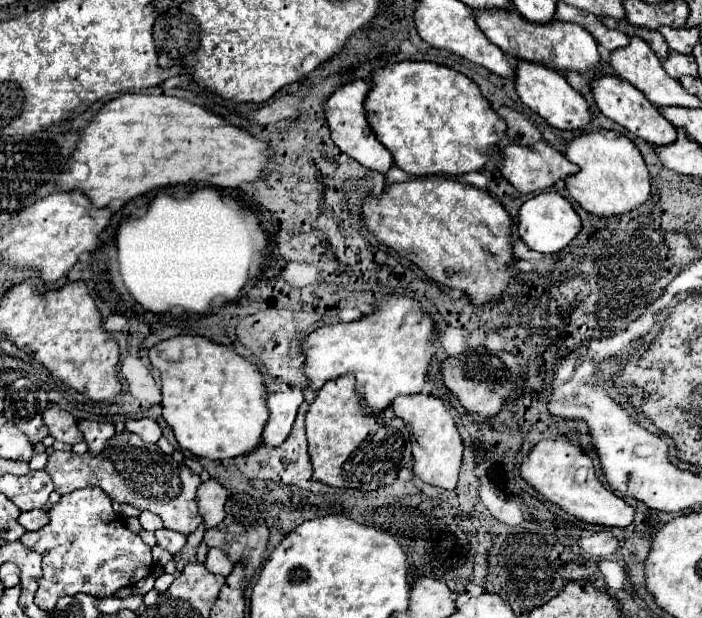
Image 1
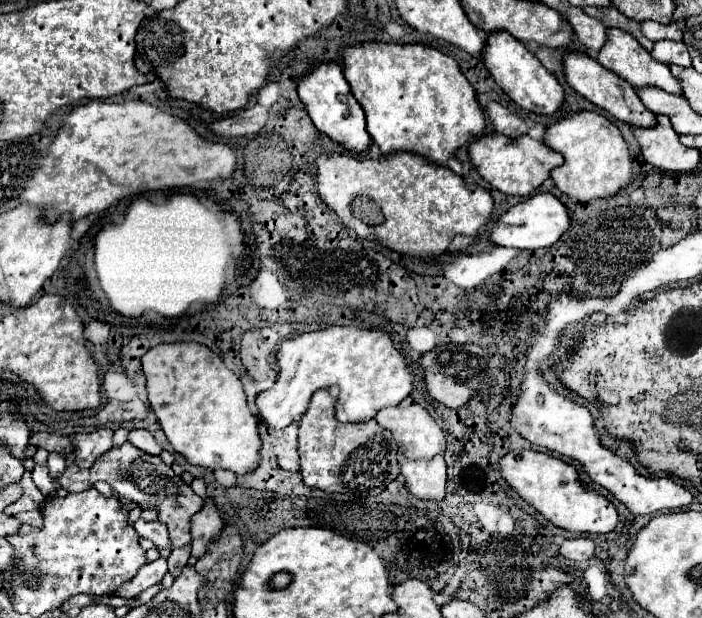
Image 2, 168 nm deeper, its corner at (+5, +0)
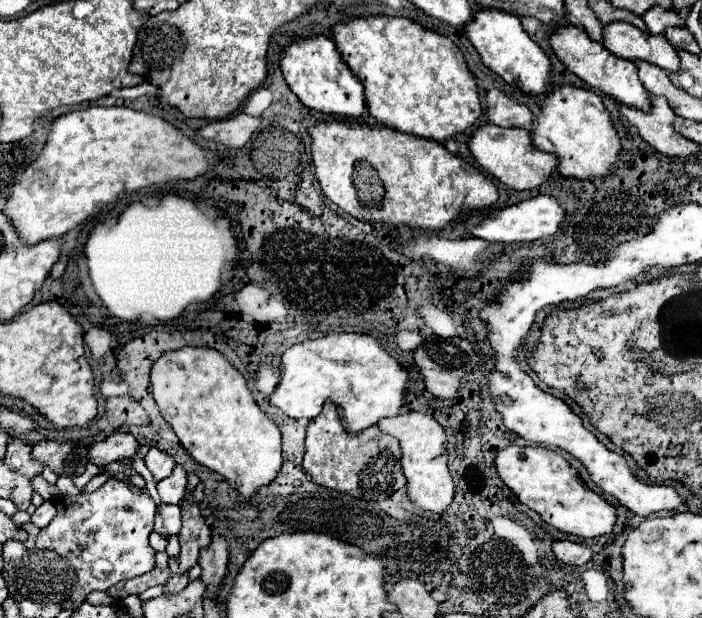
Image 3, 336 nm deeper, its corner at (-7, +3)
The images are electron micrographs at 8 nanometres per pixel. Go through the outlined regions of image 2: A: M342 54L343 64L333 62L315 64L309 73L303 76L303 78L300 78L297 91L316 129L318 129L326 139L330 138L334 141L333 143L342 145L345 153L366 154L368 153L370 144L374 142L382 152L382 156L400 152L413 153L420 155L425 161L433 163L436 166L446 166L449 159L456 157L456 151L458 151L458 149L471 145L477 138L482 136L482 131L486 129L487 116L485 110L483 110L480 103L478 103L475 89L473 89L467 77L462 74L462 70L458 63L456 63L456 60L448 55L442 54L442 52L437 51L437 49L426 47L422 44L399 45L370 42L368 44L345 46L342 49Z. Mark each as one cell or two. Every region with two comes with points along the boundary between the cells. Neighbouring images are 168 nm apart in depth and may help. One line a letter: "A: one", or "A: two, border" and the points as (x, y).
A: two, border (343, 64), (344, 78), (349, 85), (351, 94), (363, 111), (366, 130), (373, 141)

